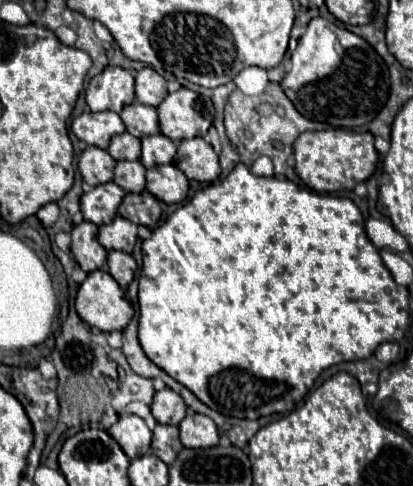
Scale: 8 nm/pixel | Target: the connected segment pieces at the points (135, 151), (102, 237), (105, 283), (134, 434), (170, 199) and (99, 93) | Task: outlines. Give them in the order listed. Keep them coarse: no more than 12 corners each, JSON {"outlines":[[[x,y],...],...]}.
{"outlines":[[[128,132],[112,138],[114,160],[138,160],[140,140]],[[122,216],[100,226],[106,250],[132,254],[138,226]],[[106,270],[76,296],[80,318],[102,332],[124,330],[134,306]],[[134,414],[120,416],[110,434],[130,460],[150,450],[152,430]],[[174,164],[146,172],[146,188],[166,204],[188,196],[188,178]],[[108,66],[86,88],[92,112],[134,102],[130,70]]]}

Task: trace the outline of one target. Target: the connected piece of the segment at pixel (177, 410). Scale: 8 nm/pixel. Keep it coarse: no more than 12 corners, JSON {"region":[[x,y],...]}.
{"region":[[170,388],[156,392],[150,408],[156,422],[178,426],[184,400]]}

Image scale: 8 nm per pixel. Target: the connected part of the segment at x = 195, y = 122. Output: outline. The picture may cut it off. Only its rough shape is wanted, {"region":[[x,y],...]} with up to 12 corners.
{"region":[[180,88],[158,106],[160,132],[180,142],[208,132],[210,98]]}

